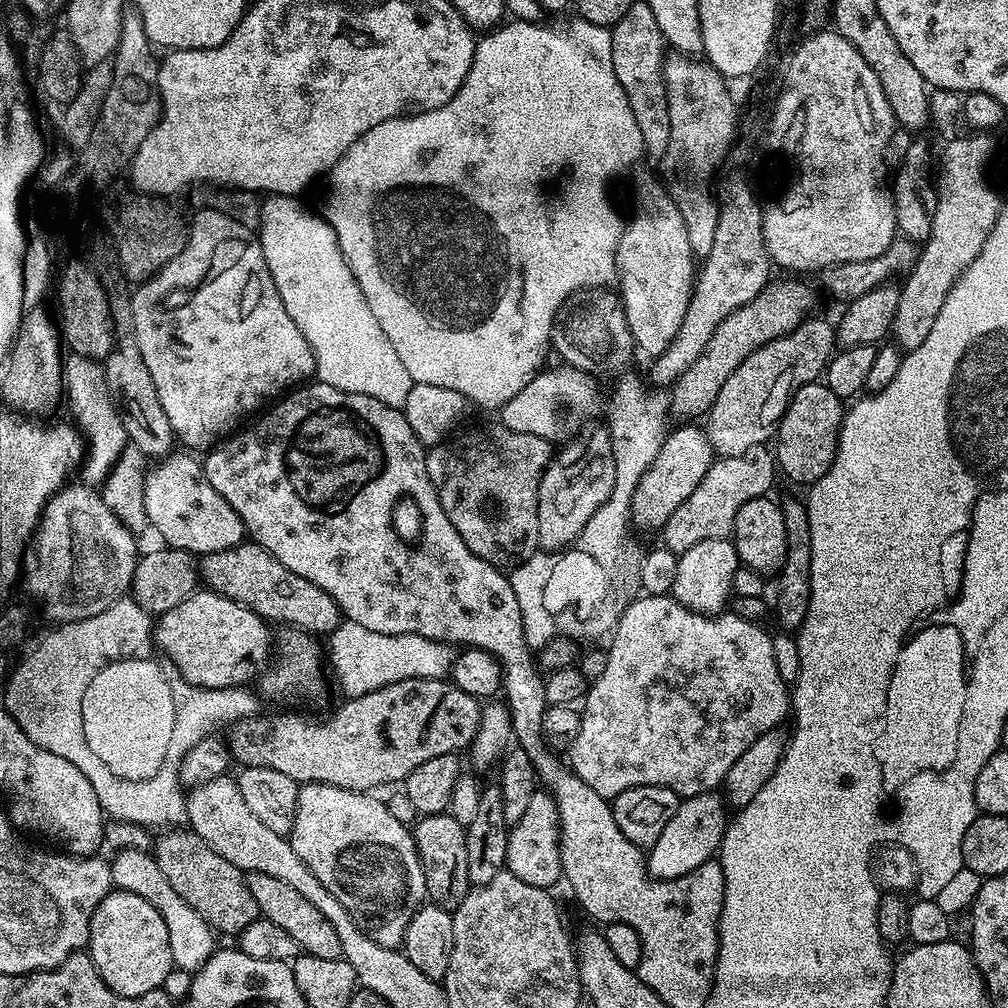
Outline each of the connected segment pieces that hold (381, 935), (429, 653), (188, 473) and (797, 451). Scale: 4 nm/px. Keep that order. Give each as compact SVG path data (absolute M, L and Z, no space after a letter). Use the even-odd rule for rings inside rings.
M302 784L300 785L300 793L298 794L296 821L292 827L290 839L294 854L298 854L298 858L302 858L302 862L306 862L306 866L310 866L310 870L314 870L314 878L318 878L318 882L322 882L322 886L326 886L326 890L330 890L330 894L334 894L334 898L338 898L338 902L342 902L342 906L346 906L346 910L354 918L356 925L371 940L378 942L383 948L400 948L404 942L406 926L410 926L410 918L414 918L414 914L419 908L424 907L428 900L426 874L422 870L420 855L416 849L416 843L412 837L409 825L404 825L376 796L379 795L369 794L367 792L351 792L333 784Z
M344 620L327 633L326 640L327 667L328 664L332 667L337 686L348 698L370 694L370 690L378 690L406 678L439 680L447 677L452 670L453 649L447 643L418 634L378 634L352 620Z
M172 454L167 457L157 468L149 467L144 478L144 497L146 498L146 510L148 511L148 520L153 529L160 531L160 536L165 545L169 548L181 548L193 554L207 554L210 552L221 552L230 550L234 546L245 543L246 533L242 518L226 502L204 473L204 465L199 459L195 460L195 455L184 454L188 456L176 456Z
M823 382L803 384L790 398L774 437L774 459L776 467L796 484L811 486L832 465L836 456L836 446L840 437L840 427L844 421L846 404Z

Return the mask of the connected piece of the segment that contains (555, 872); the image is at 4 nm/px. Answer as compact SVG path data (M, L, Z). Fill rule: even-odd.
M537 790L530 798L522 818L518 818L518 822L509 827L506 868L518 878L522 878L522 882L530 882L530 886L552 890L556 883L561 883L560 819L556 800L548 791Z

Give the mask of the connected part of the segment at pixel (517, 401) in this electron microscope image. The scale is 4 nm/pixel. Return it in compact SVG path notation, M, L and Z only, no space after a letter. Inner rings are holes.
M569 364L561 365L538 372L534 379L531 379L518 394L514 394L509 402L499 409L498 418L504 428L552 440L560 428L556 403L564 408L586 412L599 402L600 392L591 373ZM564 388L576 388L576 396L572 396L572 392L564 392Z

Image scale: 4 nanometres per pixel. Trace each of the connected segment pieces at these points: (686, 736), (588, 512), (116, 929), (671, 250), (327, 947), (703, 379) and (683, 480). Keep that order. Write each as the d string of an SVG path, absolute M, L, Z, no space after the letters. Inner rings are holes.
M640 594L632 605L621 611L611 633L612 645L608 648L608 657L604 660L604 669L597 680L591 681L587 696L582 701L580 712L580 729L578 738L574 738L572 747L566 753L567 763L590 790L602 794L605 800L611 802L616 799L622 790L630 790L634 786L657 784L663 788L674 790L681 798L701 796L703 792L719 789L724 783L724 775L742 758L742 754L754 742L756 736L769 732L770 729L782 724L782 720L790 712L790 688L784 685L784 676L780 673L780 664L776 661L776 648L772 640L751 620L743 620L731 610L719 614L705 614L695 612L679 604L671 594L666 596L649 596Z
M600 426L593 432L588 432L585 436L580 436L577 440L572 440L564 449L557 451L553 455L552 460L548 464L548 469L542 474L540 485L536 491L536 535L535 543L540 543L539 547L544 550L563 550L569 546L575 545L578 534L582 534L582 526L586 526L586 522L590 522L590 518L594 518L594 510L598 510L598 506L602 506L602 502L606 502L606 498L610 498L610 494L614 490L614 456L611 453L611 440L608 437L607 427Z
M114 890L96 907L87 951L106 986L123 996L141 996L157 991L174 970L170 934L166 934L162 914L158 914L146 898L138 898L138 894L129 892Z
M640 172L636 176L636 209L632 220L625 223L616 251L618 295L624 305L626 322L630 326L633 345L655 358L674 342L686 306L692 297L694 283L694 257L690 238L686 238L686 222L678 214L678 206L668 197L661 181L655 175Z
M257 872L247 873L247 878L250 894L254 894L254 902L263 919L286 930L303 953L314 958L341 959L342 942L338 942L338 934L334 926L326 922L326 914L322 914L322 910L318 910L314 902L308 902L306 898L302 898L302 894L294 890L294 886L286 886L282 878L270 878L270 874L258 874Z
M769 283L746 306L734 310L714 330L714 334L702 350L700 357L676 379L670 388L670 412L673 417L703 417L718 398L718 390L730 378L730 374L755 348L792 332L809 315L816 304L816 296L804 284Z
M688 422L685 428L676 428L667 433L660 444L654 462L642 474L638 486L632 495L631 523L640 528L663 529L664 524L686 502L686 498L694 492L694 486L710 470L714 459L712 444L708 441L707 431L703 427L695 428L695 423Z

